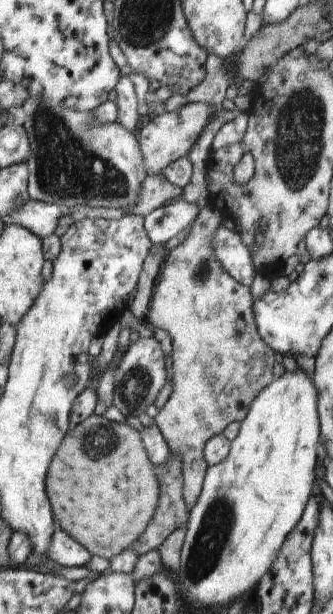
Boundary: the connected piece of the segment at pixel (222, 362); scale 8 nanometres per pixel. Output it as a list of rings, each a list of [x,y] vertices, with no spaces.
[[[213,202],[202,207],[193,220],[192,229],[185,241],[166,252],[149,312],[145,322],[169,334],[172,343],[172,392],[171,397],[154,417],[154,422],[164,434],[171,453],[181,456],[183,499],[188,511],[195,505],[202,490],[209,467],[204,456],[204,445],[213,436],[223,433],[233,422],[245,419],[251,402],[273,379],[275,352],[259,337],[253,315],[253,299],[249,288],[240,285],[225,271],[212,250],[211,238],[221,225],[221,211]]]

